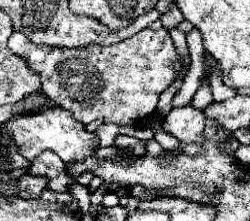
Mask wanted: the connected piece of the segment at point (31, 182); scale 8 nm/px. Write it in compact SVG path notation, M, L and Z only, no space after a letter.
M24 174L22 178L18 178L18 184L16 184L16 188L20 192L30 192L30 194L36 194L36 196L42 190L46 190L46 186L48 186L48 178L44 178L44 176L32 176L32 174Z

